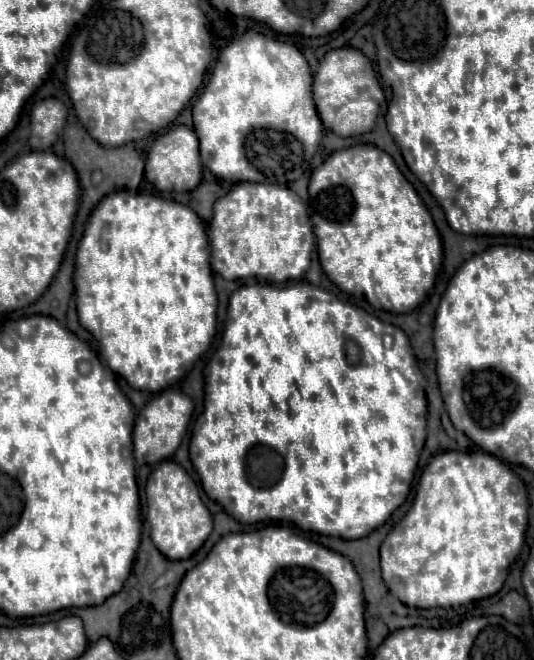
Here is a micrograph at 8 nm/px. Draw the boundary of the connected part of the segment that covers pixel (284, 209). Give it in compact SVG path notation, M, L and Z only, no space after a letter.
M241 182L215 202L209 244L211 268L225 280L259 278L283 284L305 276L315 248L315 234L307 206L293 190L277 184Z

